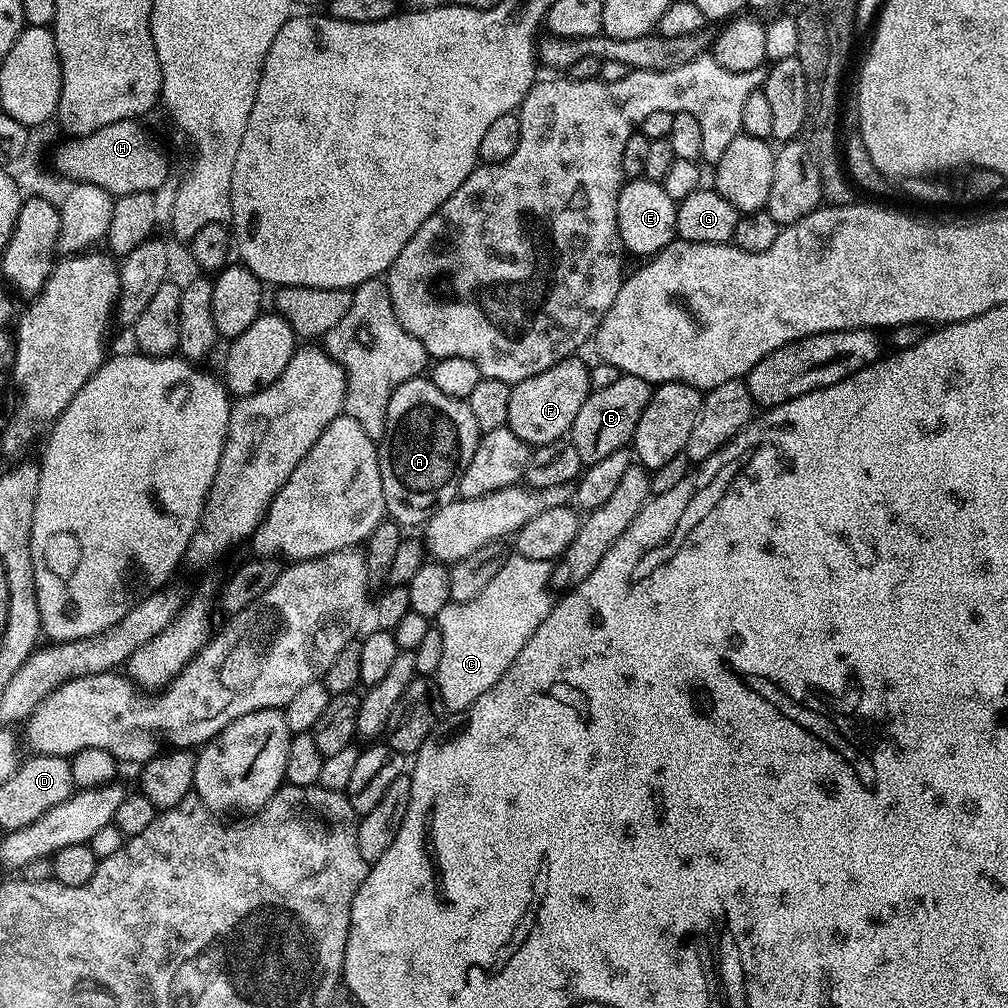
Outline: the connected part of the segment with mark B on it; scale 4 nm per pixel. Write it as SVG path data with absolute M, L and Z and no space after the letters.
M621 374L618 382L589 392L586 402L582 402L582 410L578 410L578 418L574 418L570 433L581 465L602 462L602 458L614 454L614 450L631 445L638 418L642 418L642 410L646 410L646 402L650 402L652 389L653 385L647 384L642 378Z

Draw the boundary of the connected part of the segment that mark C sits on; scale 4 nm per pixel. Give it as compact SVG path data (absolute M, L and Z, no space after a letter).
M509 556L474 602L449 602L434 617L435 627L442 634L442 662L438 662L434 679L440 691L440 703L449 713L462 713L475 700L482 698L482 694L506 674L532 632L538 630L544 621L545 609L532 608L532 596L547 594L553 561L534 562L534 558Z

